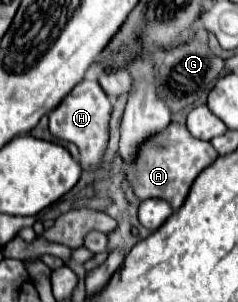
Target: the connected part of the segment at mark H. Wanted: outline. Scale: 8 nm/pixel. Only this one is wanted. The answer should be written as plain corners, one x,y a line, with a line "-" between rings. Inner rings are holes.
85,78
49,114
49,130
57,138
73,142
81,152
81,166
85,170
93,170
99,164
101,154
103,154
103,150
107,146
107,138
109,138
107,122
109,122
109,116
111,116
111,102
107,98
107,94
103,94
103,88
99,86
97,80
87,80

